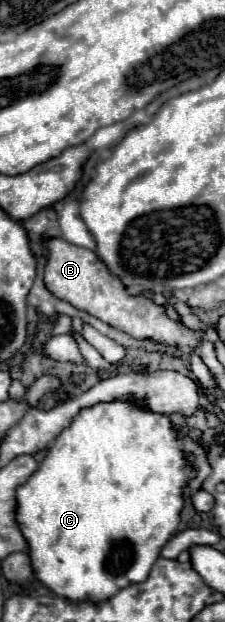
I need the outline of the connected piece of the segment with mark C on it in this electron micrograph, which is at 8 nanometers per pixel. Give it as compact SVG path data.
M114 401L114 403L98 403L96 407L90 407L86 411L80 411L72 425L68 429L64 429L58 439L54 441L54 445L48 449L46 457L42 459L38 471L16 489L16 523L28 543L28 551L30 551L30 565L34 571L34 579L38 583L42 583L44 587L48 587L56 597L68 599L74 605L80 603L104 603L110 597L114 597L120 589L136 585L136 583L144 583L154 561L160 555L162 545L176 533L178 523L180 523L180 511L184 507L184 497L182 497L182 489L184 485L194 477L194 469L188 467L184 463L184 455L176 445L178 439L178 431L170 425L166 415L158 415L158 413L150 413L144 411L140 407L134 407L134 403L126 403L126 401Z

